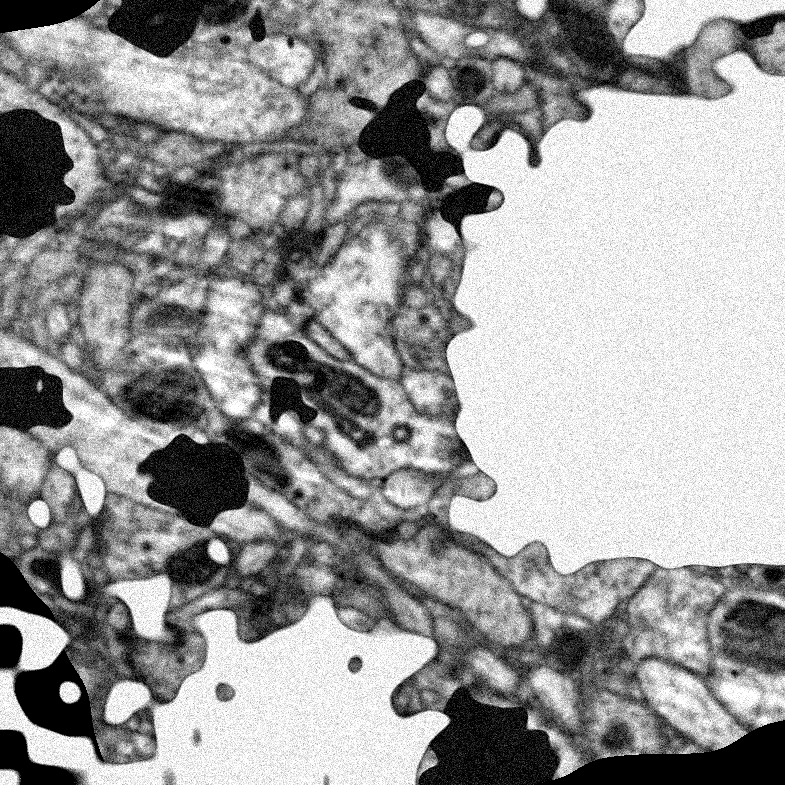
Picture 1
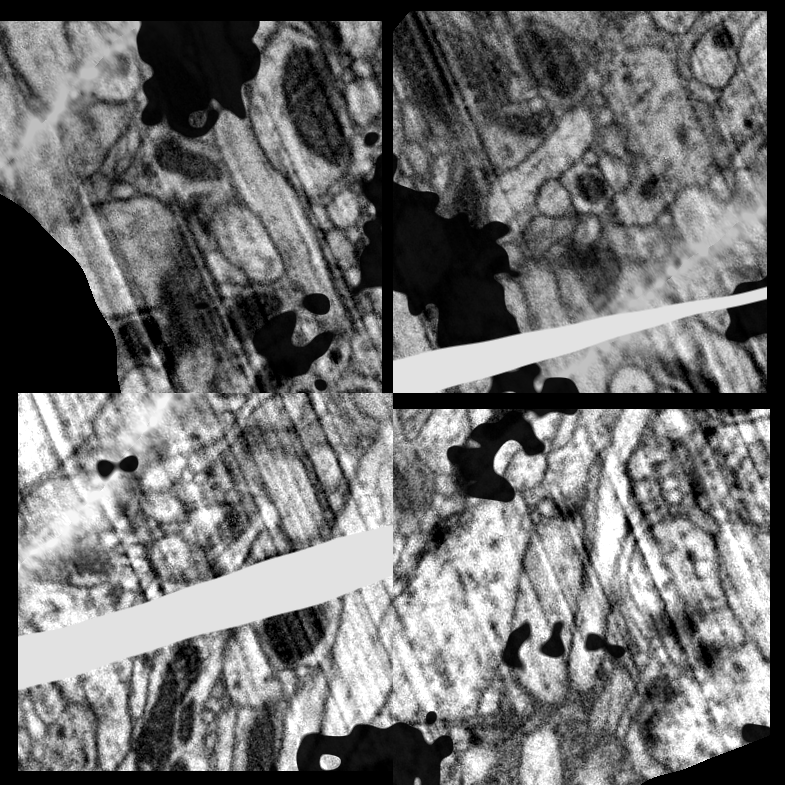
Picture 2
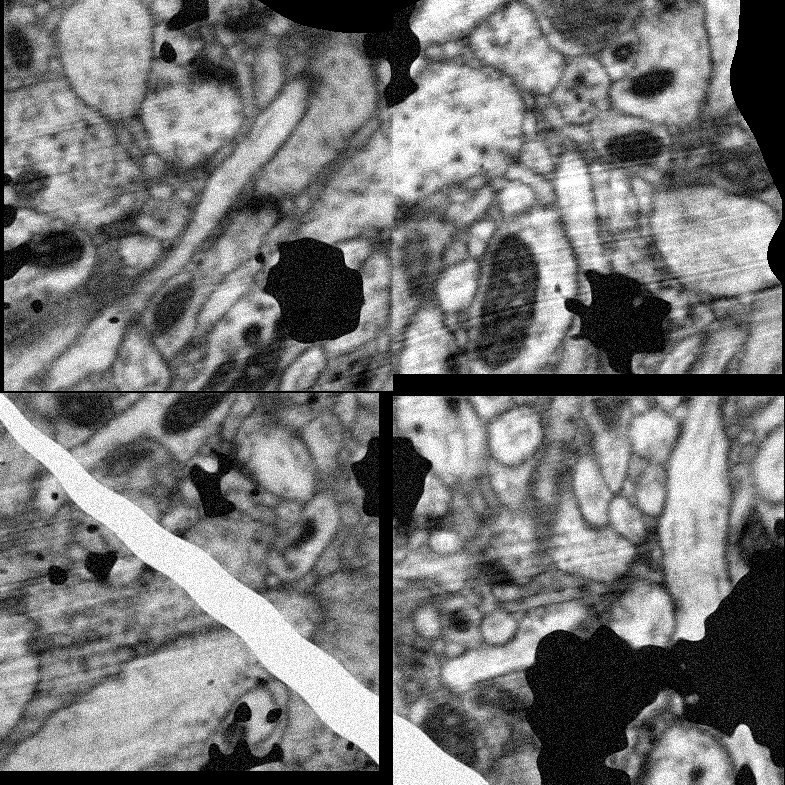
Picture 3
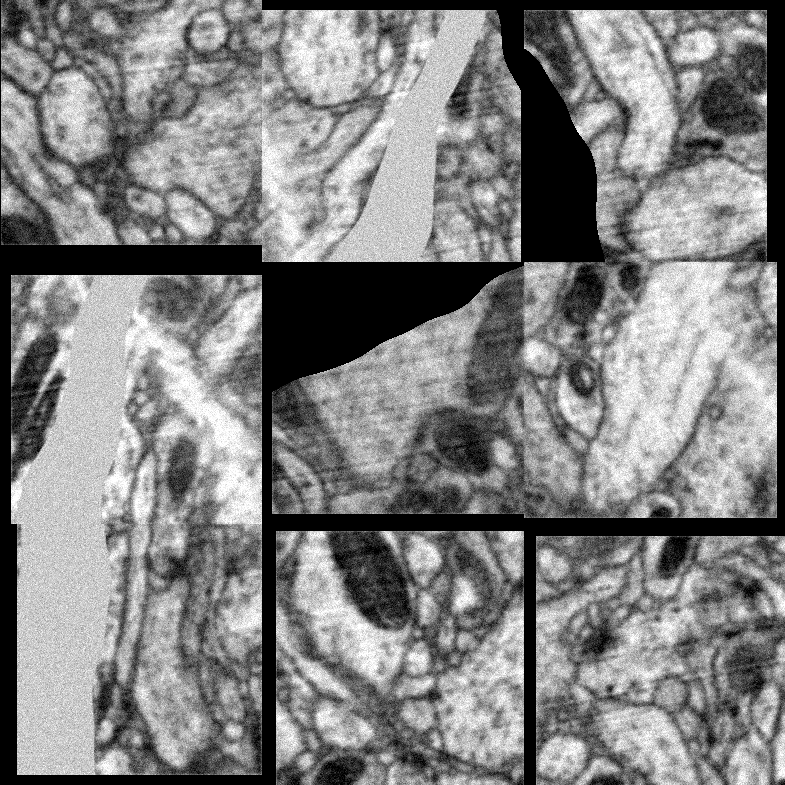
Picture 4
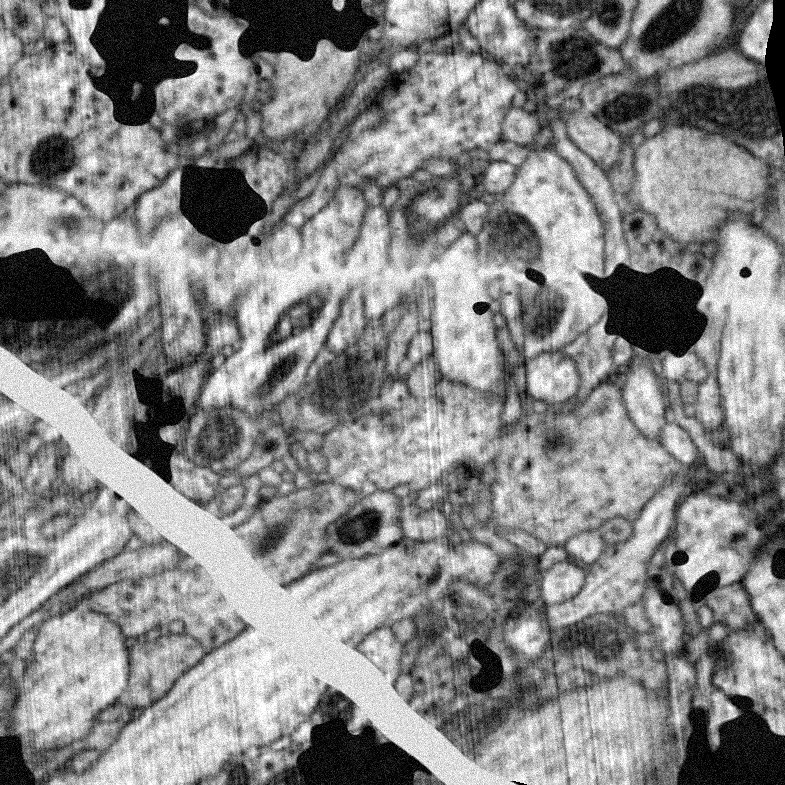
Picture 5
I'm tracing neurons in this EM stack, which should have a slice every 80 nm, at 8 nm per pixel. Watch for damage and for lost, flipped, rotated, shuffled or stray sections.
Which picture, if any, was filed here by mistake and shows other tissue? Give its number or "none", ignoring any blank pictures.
none

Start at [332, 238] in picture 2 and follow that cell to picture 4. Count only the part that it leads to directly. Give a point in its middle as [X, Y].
[418, 718]

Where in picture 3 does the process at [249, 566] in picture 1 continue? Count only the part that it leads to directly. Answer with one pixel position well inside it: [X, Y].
[141, 251]

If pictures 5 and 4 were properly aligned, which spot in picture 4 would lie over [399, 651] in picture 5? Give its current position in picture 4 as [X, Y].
[566, 427]

